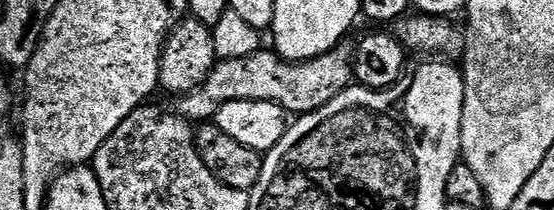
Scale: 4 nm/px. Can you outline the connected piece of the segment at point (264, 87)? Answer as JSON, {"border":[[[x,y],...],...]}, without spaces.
{"border":[[[348,43],[338,44],[326,55],[309,61],[285,61],[275,51],[261,51],[246,59],[217,60],[206,83],[194,87],[194,91],[177,96],[174,109],[180,116],[193,123],[211,122],[216,112],[226,103],[239,101],[278,103],[289,115],[313,113],[326,107],[330,99],[334,99],[353,84],[353,60],[354,49]]]}

